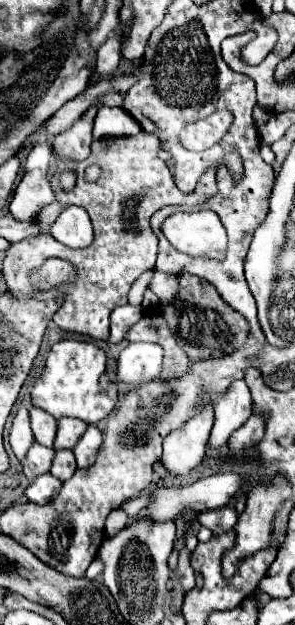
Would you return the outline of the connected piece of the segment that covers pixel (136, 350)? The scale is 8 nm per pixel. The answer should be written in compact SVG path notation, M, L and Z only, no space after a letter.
M131 343L131 345L127 345L117 359L115 383L119 385L119 393L127 395L129 391L139 389L145 383L155 381L161 373L161 361L163 361L163 349L155 343Z

